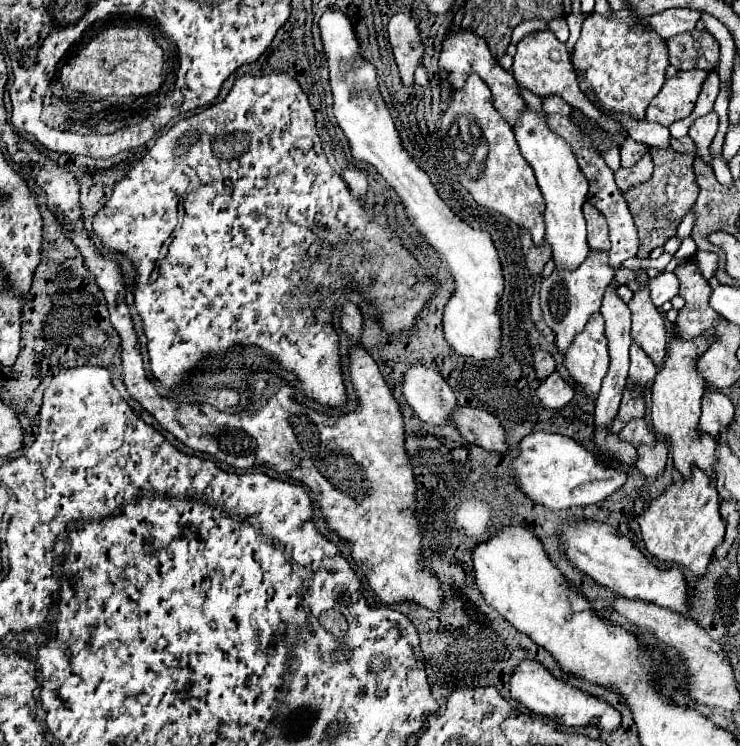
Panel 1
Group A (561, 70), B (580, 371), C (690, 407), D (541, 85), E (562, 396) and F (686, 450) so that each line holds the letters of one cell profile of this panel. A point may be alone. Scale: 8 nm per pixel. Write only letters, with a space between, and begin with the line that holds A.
A D
B
C F
E

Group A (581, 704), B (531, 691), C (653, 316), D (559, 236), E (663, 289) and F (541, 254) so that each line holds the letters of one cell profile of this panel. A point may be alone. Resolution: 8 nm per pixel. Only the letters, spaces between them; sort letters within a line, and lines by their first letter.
A B
C
D
E
F

